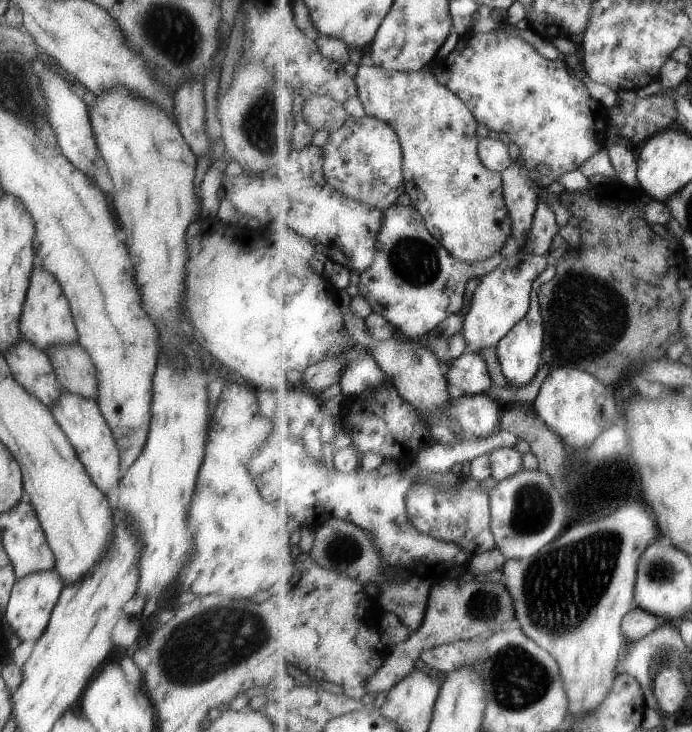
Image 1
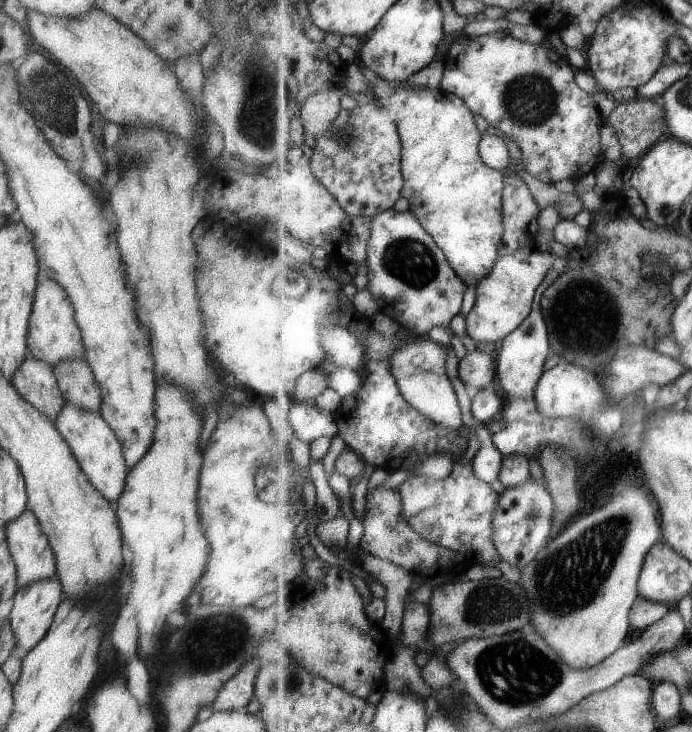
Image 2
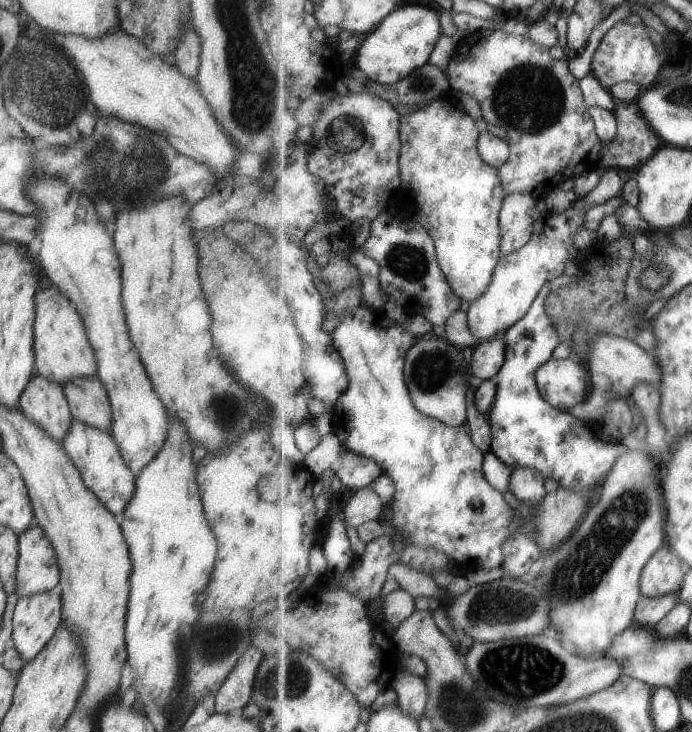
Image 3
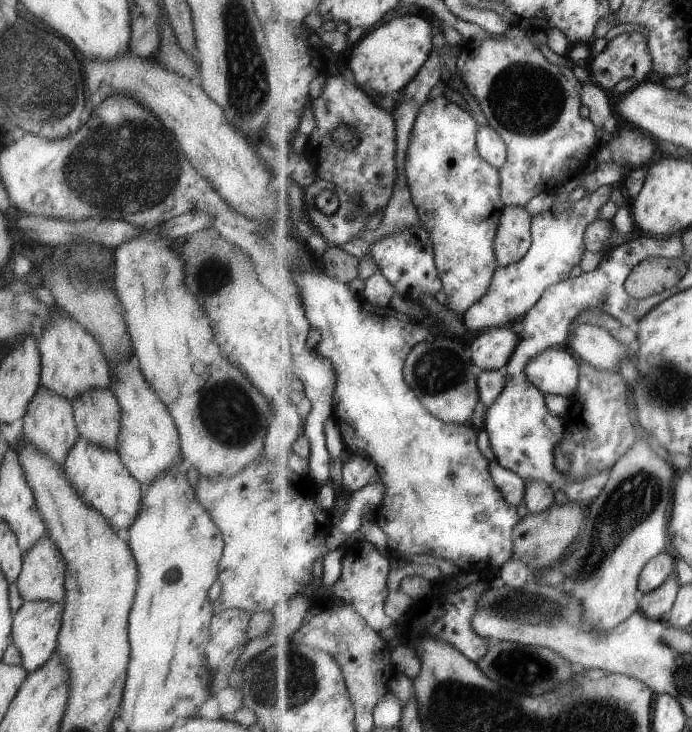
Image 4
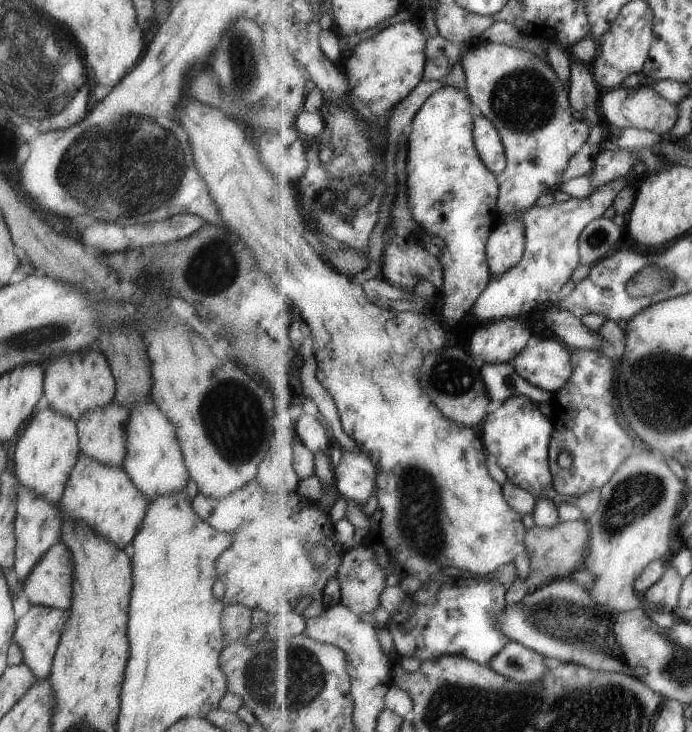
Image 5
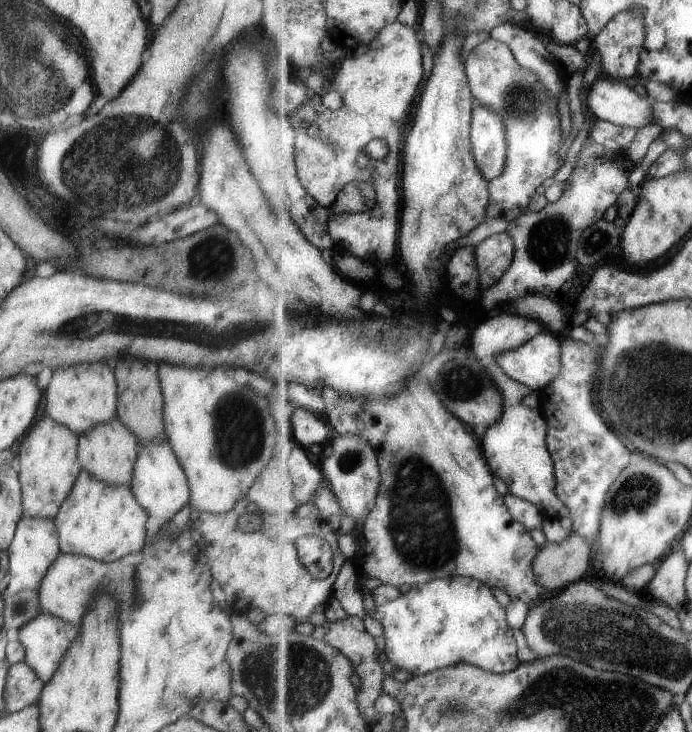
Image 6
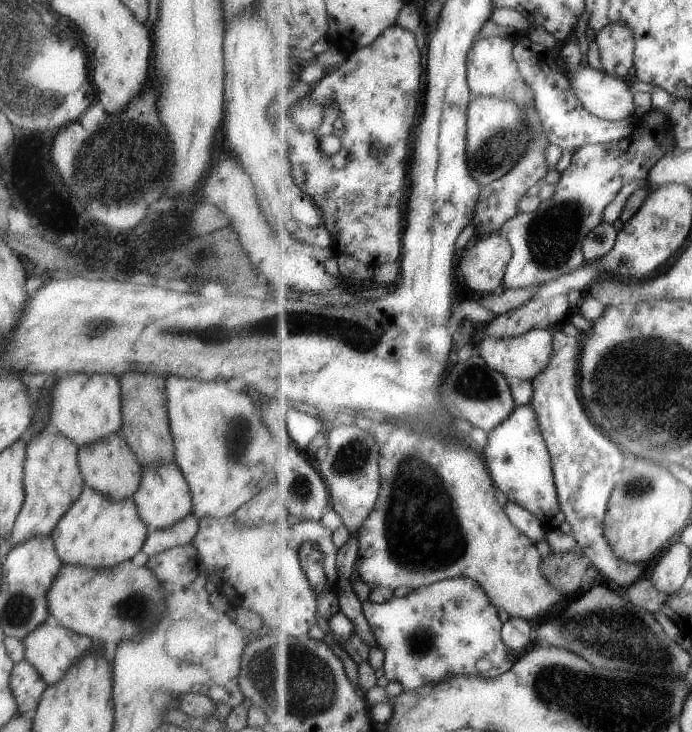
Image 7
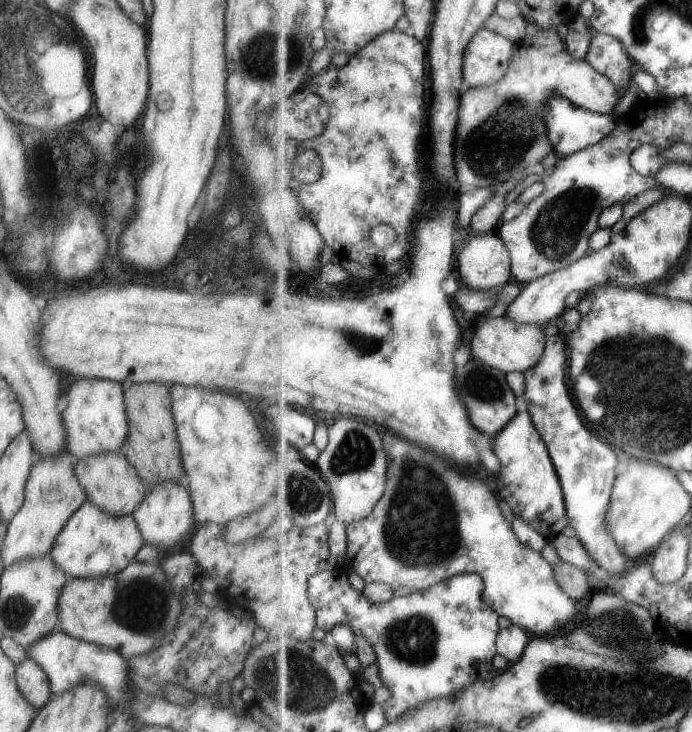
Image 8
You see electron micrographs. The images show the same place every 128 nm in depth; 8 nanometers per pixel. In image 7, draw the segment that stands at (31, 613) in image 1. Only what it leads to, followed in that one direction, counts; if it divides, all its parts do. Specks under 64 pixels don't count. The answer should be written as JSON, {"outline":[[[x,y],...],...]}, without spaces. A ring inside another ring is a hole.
{"outline":[[[51,619],[38,624],[21,642],[24,646],[24,659],[29,661],[46,685],[55,685],[71,663],[77,662],[87,651],[97,650],[88,636],[70,631]]]}

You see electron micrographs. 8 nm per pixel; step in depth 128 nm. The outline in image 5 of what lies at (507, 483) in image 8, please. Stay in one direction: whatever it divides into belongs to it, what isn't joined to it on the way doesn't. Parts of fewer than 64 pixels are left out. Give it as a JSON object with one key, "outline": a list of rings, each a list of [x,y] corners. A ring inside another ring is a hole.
{"outline":[[[527,395],[512,396],[493,412],[480,427],[486,450],[495,455],[507,480],[527,489],[536,499],[551,499],[559,504],[574,504],[577,497],[561,494],[554,485],[550,444],[556,425],[539,410],[538,403]]]}

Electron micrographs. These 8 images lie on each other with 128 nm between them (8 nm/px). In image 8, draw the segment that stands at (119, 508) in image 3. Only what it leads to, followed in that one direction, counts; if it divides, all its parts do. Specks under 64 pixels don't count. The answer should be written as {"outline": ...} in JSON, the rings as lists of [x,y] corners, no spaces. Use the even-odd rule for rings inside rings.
{"outline":[[[86,498],[57,533],[48,553],[66,577],[97,578],[116,575],[134,560],[143,543],[132,515],[107,514]]]}

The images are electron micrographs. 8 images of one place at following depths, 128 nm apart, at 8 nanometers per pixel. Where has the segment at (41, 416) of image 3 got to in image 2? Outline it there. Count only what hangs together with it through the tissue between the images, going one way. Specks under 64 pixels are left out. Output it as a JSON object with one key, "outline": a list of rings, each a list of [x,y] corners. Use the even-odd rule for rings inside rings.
{"outline":[[[28,354],[17,372],[13,372],[11,383],[22,400],[54,422],[65,401],[49,364],[43,364]]]}

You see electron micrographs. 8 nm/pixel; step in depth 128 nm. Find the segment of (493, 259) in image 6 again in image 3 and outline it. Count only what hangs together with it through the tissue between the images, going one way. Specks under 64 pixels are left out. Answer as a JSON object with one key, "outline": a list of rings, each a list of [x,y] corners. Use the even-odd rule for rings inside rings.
{"outline":[[[525,193],[507,195],[500,212],[502,254],[511,255],[523,248],[532,239],[536,220],[543,214],[543,210],[537,210],[536,197]]]}

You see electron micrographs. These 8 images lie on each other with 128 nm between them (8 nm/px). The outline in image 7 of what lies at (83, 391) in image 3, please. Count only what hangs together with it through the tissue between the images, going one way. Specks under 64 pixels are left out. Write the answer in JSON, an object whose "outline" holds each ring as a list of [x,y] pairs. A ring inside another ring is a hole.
{"outline":[[[120,429],[105,436],[104,439],[80,446],[76,452],[76,461],[84,484],[110,499],[118,501],[127,497],[132,498],[132,494],[137,490],[142,467],[133,451],[130,450]]]}

